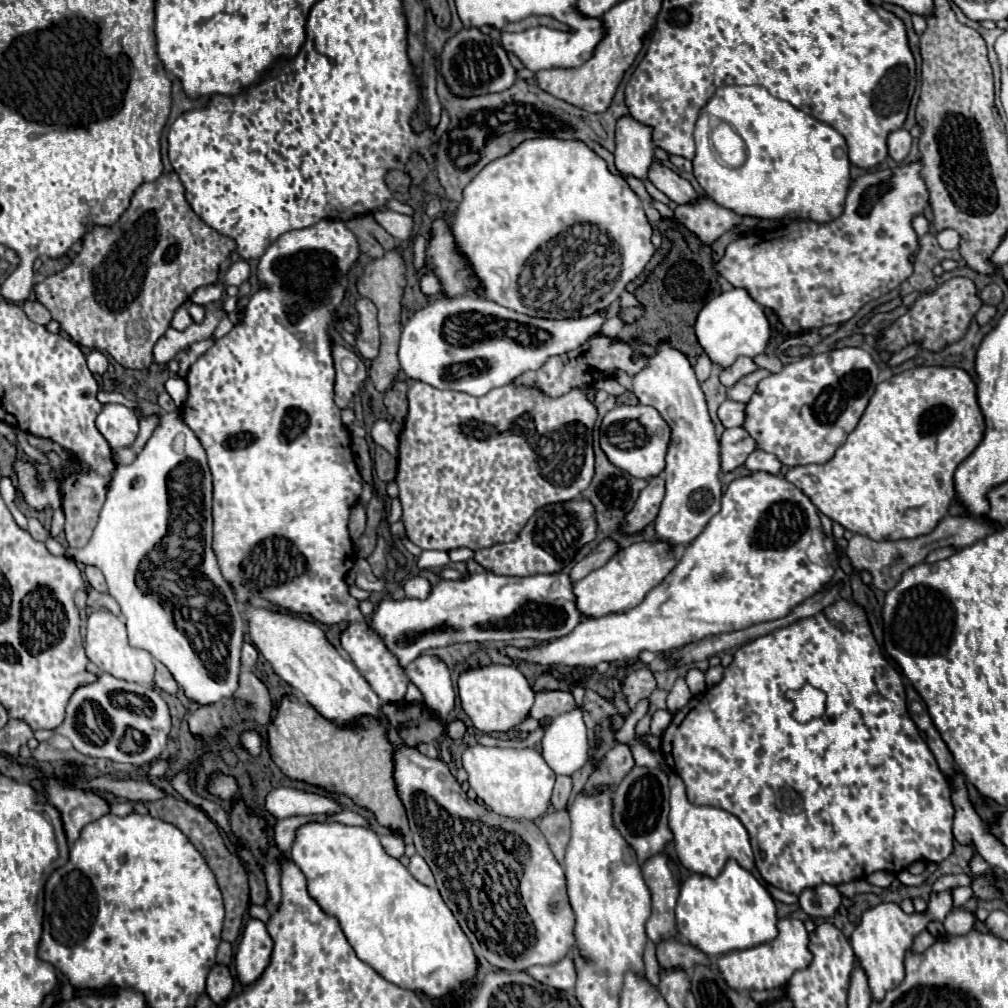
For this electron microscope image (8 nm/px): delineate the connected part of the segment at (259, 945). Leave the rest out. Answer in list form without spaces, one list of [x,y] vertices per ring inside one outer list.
[[[250,918],[244,926],[242,940],[236,952],[236,970],[242,984],[252,984],[270,962],[272,938],[262,920]]]

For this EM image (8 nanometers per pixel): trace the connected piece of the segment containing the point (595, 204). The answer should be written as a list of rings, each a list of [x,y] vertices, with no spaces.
[[[558,138],[524,140],[510,154],[492,160],[464,188],[464,200],[460,202],[460,206],[456,210],[452,232],[454,232],[454,238],[458,240],[458,248],[462,248],[462,252],[466,252],[466,258],[474,264],[474,272],[478,272],[478,278],[482,280],[482,292],[478,292],[482,298],[494,300],[494,302],[498,302],[510,310],[516,310],[520,314],[542,316],[542,318],[590,316],[590,312],[596,312],[598,308],[608,308],[624,292],[626,284],[632,282],[636,276],[640,276],[640,272],[646,268],[646,264],[650,262],[650,258],[654,254],[654,246],[650,242],[652,226],[644,214],[642,200],[632,192],[632,188],[628,186],[628,182],[622,176],[614,176],[608,170],[606,162],[580,140],[558,140]]]

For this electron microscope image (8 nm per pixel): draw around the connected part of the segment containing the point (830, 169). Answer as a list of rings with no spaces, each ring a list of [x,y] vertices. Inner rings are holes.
[[[732,84],[718,88],[700,110],[694,140],[696,156],[692,164],[698,184],[706,196],[740,216],[766,220],[802,218],[822,224],[838,218],[844,210],[850,186],[846,140],[832,126],[772,96],[762,86]],[[719,156],[725,166],[718,162]]]

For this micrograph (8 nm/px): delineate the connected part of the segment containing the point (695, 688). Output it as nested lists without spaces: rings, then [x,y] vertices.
[[[692,668],[692,670],[688,672],[686,682],[688,682],[688,688],[692,690],[692,694],[700,694],[700,692],[704,692],[704,688],[706,688],[704,674],[702,674],[700,670],[696,670],[696,668]]]

